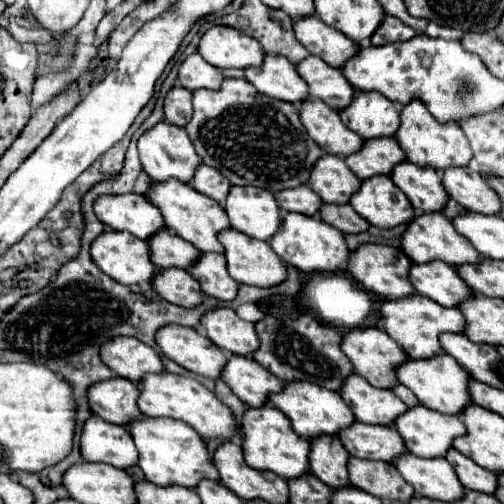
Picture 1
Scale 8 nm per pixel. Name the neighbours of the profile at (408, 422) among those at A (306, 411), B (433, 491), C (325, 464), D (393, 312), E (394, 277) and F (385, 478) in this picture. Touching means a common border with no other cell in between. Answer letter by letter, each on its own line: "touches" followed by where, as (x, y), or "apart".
A: apart
B: touches (424, 457)
C: apart
D: apart
E: apart
F: apart

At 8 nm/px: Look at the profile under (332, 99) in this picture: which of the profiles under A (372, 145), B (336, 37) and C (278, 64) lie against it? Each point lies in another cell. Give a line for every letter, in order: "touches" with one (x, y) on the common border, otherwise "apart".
A: apart
B: touches (325, 61)
C: touches (303, 80)

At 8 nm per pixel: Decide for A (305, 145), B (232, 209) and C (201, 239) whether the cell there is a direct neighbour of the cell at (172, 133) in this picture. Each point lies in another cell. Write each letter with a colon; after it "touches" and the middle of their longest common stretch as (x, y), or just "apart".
A: touches (193, 145)
B: apart
C: touches (170, 178)

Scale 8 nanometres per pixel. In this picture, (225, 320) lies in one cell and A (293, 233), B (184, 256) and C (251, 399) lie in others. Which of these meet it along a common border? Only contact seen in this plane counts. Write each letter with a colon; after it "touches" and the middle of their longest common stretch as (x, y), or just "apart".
A: apart
B: apart
C: touches (240, 354)

